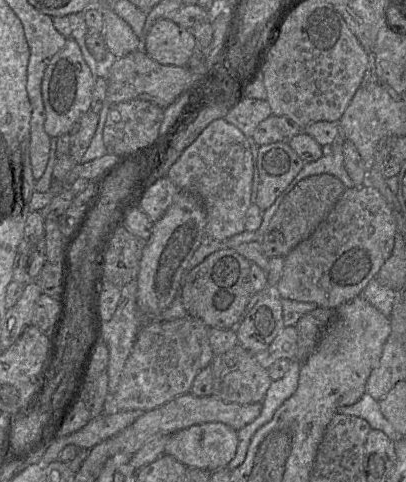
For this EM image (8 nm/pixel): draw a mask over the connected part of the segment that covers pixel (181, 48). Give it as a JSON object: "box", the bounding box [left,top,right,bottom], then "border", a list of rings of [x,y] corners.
{"box":[143,19,197,66],"border":[[[166,19],[152,25],[143,44],[145,53],[164,66],[187,66],[197,47],[189,29]]]}

